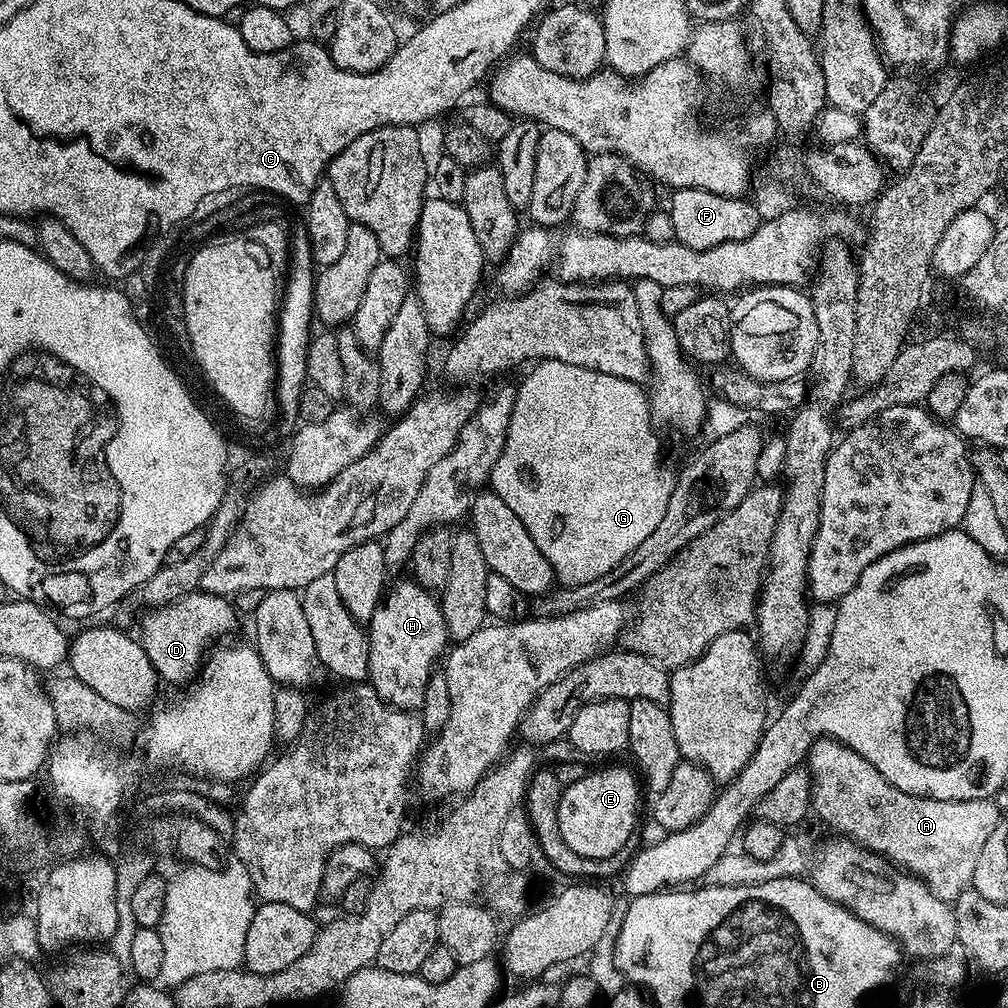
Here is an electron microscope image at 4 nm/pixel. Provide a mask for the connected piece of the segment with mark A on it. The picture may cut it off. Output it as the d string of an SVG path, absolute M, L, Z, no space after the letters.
M821 738L812 743L812 749L808 751L806 757L806 767L812 776L812 807L811 811L816 812L828 824L833 824L837 828L841 837L854 840L861 848L868 848L871 852L876 852L883 856L885 860L892 861L898 868L904 869L917 876L924 885L928 887L939 900L947 900L954 902L963 893L972 888L972 879L974 878L974 866L978 866L978 854L982 854L982 846L986 846L986 841L990 838L990 834L994 834L994 830L998 826L1002 815L1002 809L995 803L995 799L987 800L935 800L929 796L915 796L914 794L906 794L902 790L898 790L898 786L894 786L890 782L886 782L886 778L882 778L882 774L878 772L862 756L855 752L850 746L843 744L841 740L833 738Z

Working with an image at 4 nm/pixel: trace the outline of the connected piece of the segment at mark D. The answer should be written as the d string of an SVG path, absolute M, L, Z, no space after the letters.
M203 590L191 592L161 608L143 613L138 639L154 666L157 677L168 684L189 683L198 673L206 656L206 649L218 638L232 633L240 620L234 604L225 596L212 595Z

